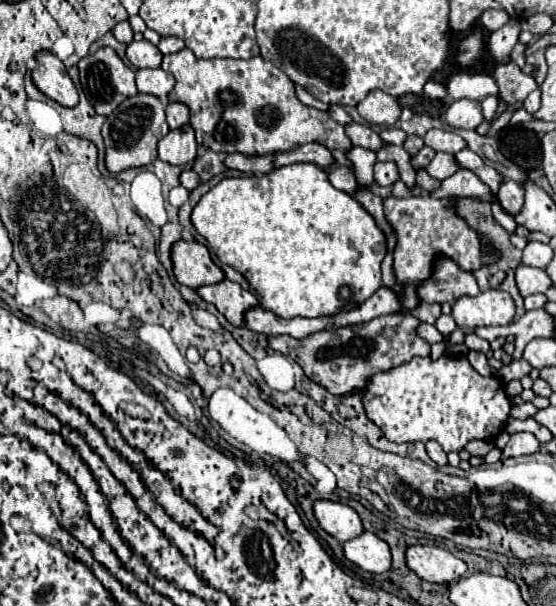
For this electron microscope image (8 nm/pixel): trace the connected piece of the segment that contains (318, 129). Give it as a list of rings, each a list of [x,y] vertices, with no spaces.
[[[182,49],[178,53],[166,55],[162,61],[162,69],[176,77],[176,87],[172,89],[168,99],[184,103],[190,109],[190,125],[196,131],[196,141],[212,151],[220,151],[220,153],[240,151],[246,155],[268,155],[268,153],[290,151],[304,143],[322,143],[330,151],[352,147],[350,139],[344,133],[344,125],[336,123],[328,113],[304,105],[296,97],[294,83],[286,77],[286,73],[262,57],[252,57],[248,61],[244,59],[206,61],[206,59],[196,59],[190,49]]]

